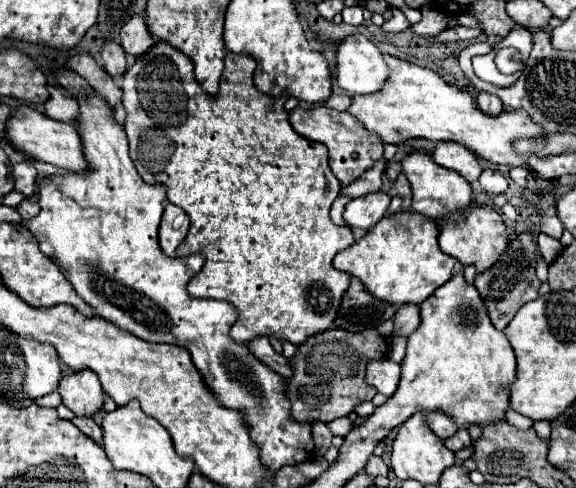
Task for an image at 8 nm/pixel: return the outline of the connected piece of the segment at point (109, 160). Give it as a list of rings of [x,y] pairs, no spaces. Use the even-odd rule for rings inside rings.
[[[96,91],[82,93],[78,99],[80,113],[76,119],[76,131],[82,139],[82,151],[88,161],[88,171],[72,173],[66,171],[62,175],[50,175],[38,179],[38,203],[40,213],[32,217],[26,227],[40,243],[40,251],[48,255],[64,273],[64,277],[72,283],[76,293],[94,309],[96,315],[112,321],[120,329],[152,343],[170,343],[178,347],[186,347],[192,355],[194,365],[202,373],[206,385],[214,391],[214,395],[230,409],[238,409],[248,415],[252,441],[260,447],[260,459],[272,471],[288,463],[302,463],[314,455],[312,441],[312,425],[296,423],[290,417],[290,403],[284,395],[284,379],[274,373],[270,367],[262,365],[246,345],[230,339],[228,331],[236,321],[236,309],[226,301],[216,299],[194,299],[188,295],[188,281],[202,269],[204,257],[190,255],[188,261],[184,257],[168,257],[158,245],[158,227],[162,219],[162,203],[166,199],[164,185],[148,185],[140,179],[130,155],[128,155],[128,139],[124,135],[124,127],[114,119],[114,109],[108,107],[108,101]]]

